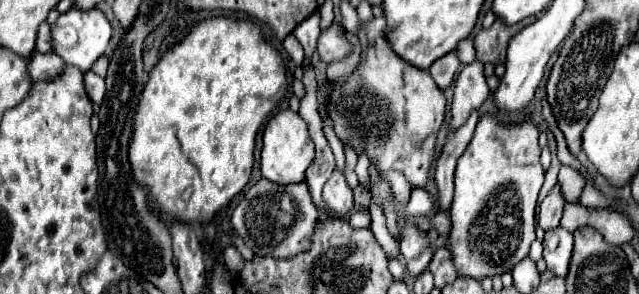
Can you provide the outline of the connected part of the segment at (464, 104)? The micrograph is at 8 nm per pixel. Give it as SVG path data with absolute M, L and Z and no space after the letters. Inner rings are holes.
M473 62L463 68L463 72L455 80L455 94L451 102L451 122L449 134L455 132L473 110L479 110L485 98L489 96L489 86L483 76L483 64Z

